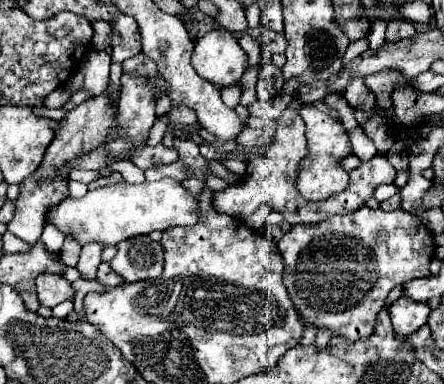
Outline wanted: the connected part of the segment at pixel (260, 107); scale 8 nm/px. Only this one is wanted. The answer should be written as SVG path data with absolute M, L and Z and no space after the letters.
M293 80L293 84L285 86L285 92L281 94L281 98L277 98L277 100L267 100L267 102L261 102L261 100L253 102L253 104L249 106L251 116L257 116L257 118L261 118L261 120L265 120L265 122L277 120L277 118L281 116L281 112L287 108L287 104L293 100L291 94L297 90L297 86L299 86L299 84Z

